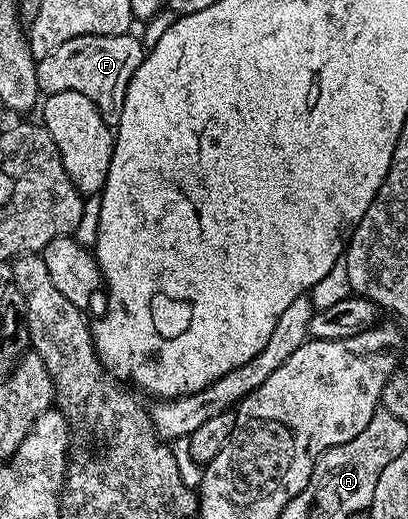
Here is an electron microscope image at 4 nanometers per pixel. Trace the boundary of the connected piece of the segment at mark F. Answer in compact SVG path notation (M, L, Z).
M131 32L117 36L94 34L65 40L61 48L49 52L49 56L35 63L40 91L47 96L59 92L79 92L96 105L107 126L118 127L129 80L133 80L133 72L137 72L143 63L145 53L144 43L133 35Z

